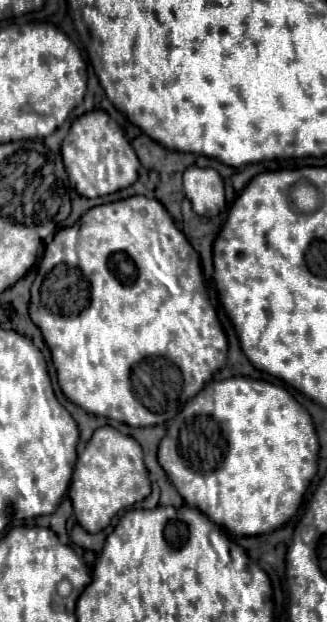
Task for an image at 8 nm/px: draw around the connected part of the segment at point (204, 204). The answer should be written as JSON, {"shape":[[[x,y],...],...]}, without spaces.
{"shape":[[[187,168],[183,172],[183,190],[193,210],[203,218],[213,218],[225,208],[223,180],[213,168]]]}

